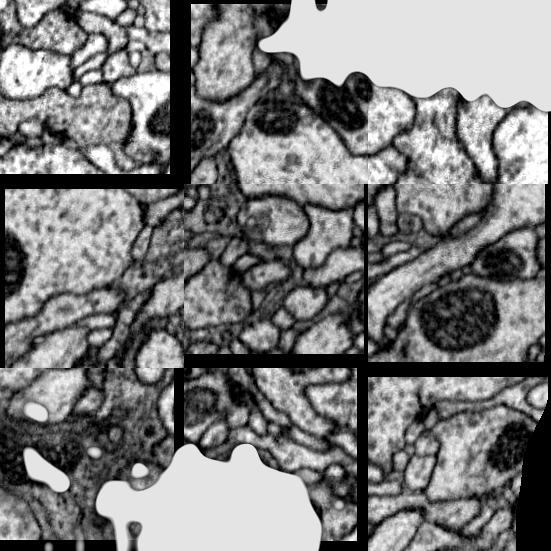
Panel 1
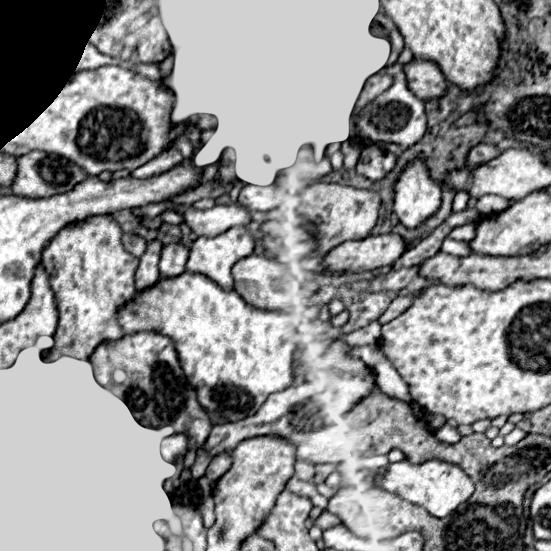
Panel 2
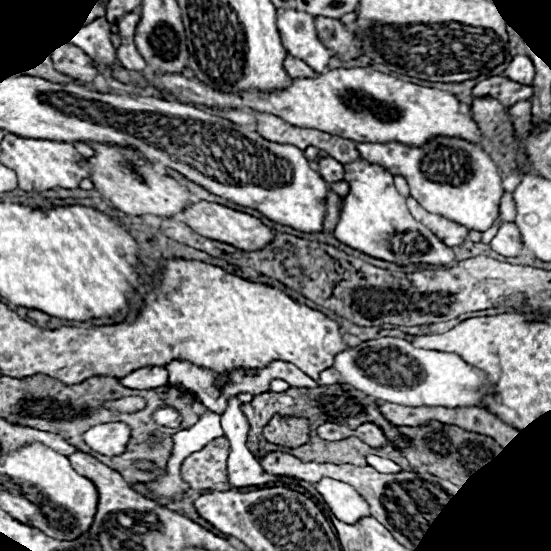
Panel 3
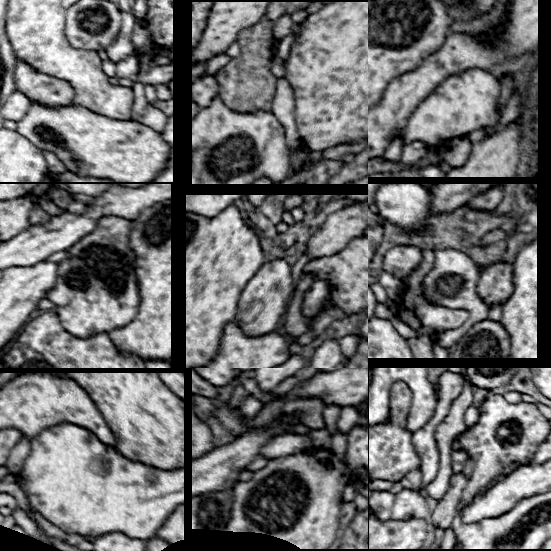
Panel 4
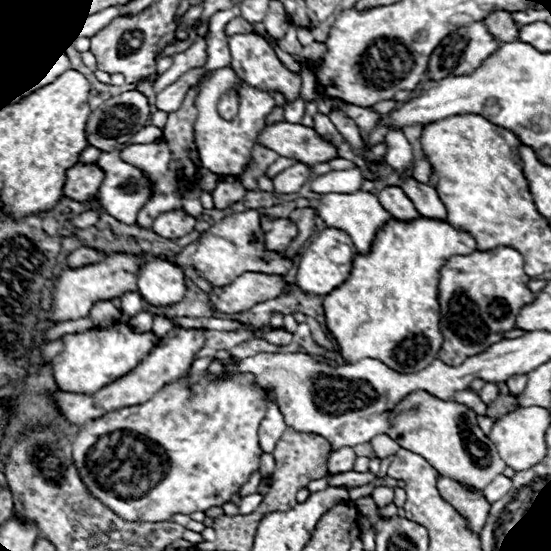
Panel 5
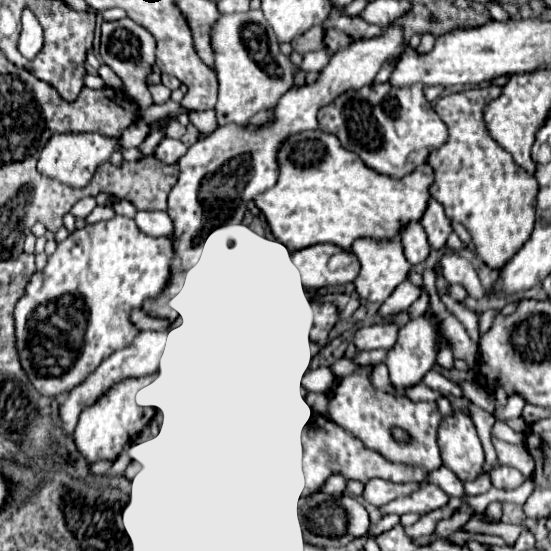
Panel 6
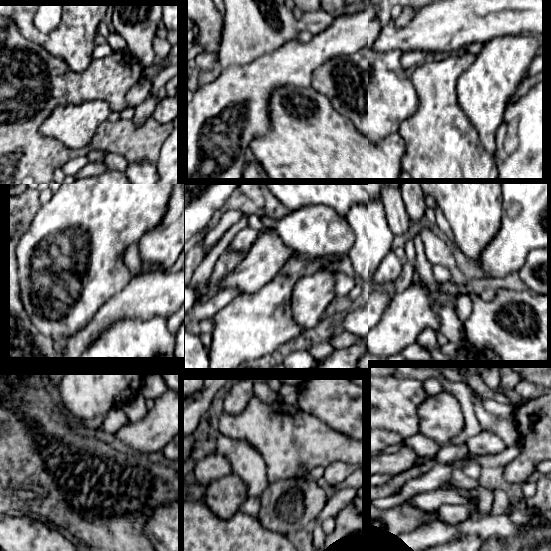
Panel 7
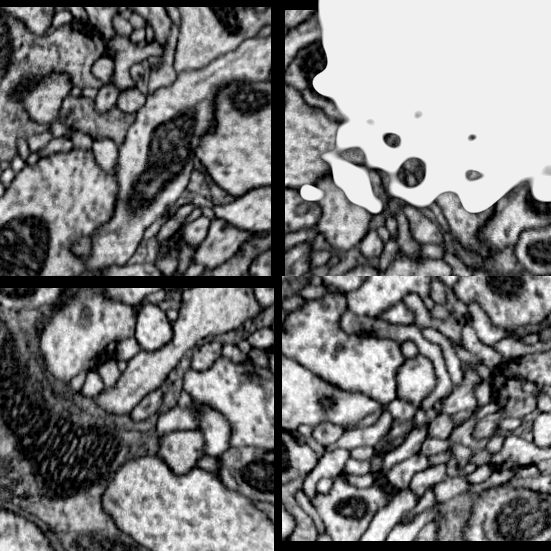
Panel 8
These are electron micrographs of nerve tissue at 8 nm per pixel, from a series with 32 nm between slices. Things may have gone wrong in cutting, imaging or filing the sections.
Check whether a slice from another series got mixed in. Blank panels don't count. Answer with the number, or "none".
3

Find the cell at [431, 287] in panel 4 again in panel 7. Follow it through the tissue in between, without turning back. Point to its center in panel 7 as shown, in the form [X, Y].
[244, 461]

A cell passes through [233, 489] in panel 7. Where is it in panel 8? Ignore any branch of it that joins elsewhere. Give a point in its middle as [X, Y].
[182, 450]

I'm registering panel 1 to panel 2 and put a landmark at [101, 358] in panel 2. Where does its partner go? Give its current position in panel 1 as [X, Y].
[402, 113]

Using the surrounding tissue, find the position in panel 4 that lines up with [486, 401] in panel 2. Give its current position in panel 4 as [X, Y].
[333, 20]

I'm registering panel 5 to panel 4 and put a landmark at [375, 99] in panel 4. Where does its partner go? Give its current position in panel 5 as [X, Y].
[163, 387]

